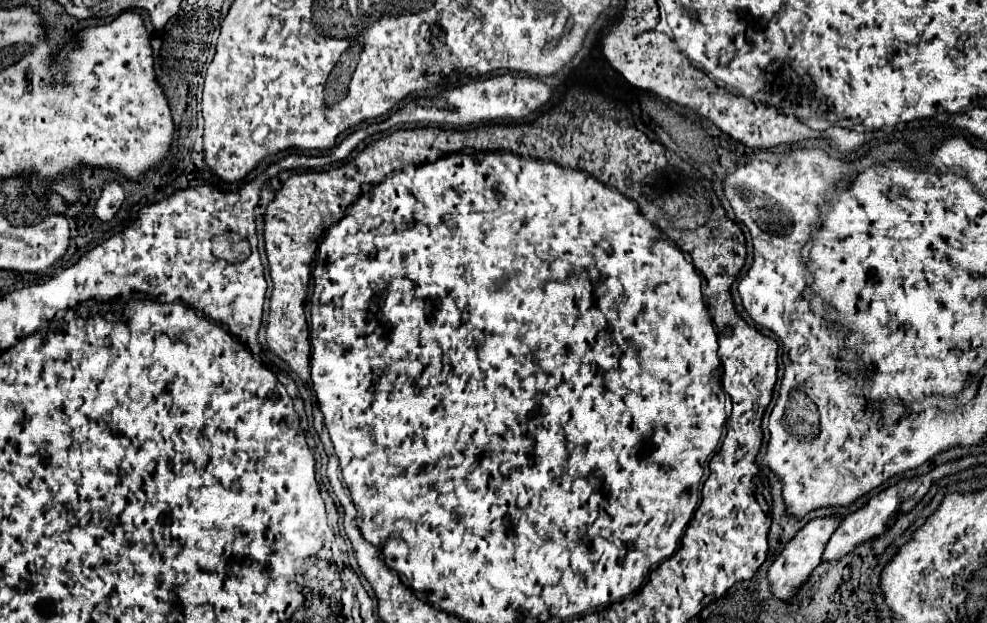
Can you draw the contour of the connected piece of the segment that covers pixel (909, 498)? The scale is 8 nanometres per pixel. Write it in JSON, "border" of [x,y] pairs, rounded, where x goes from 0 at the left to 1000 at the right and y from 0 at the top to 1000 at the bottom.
{"border":[[[976,735],[976,738],[972,738],[972,742],[966,742],[966,745],[953,745],[953,748],[945,751],[941,761],[937,761],[937,764],[931,764],[931,767],[927,767],[927,770],[921,770],[921,767],[919,767],[919,770],[913,770],[913,774],[909,774],[907,780],[899,783],[897,790],[884,796],[884,799],[878,806],[876,815],[872,815],[872,819],[860,825],[858,831],[854,831],[854,838],[850,841],[850,848],[844,854],[842,867],[838,870],[832,899],[834,899],[834,902],[852,899],[852,896],[858,892],[860,886],[864,886],[866,876],[872,876],[872,873],[876,873],[876,870],[880,870],[880,867],[884,867],[884,864],[889,864],[889,860],[895,860],[895,857],[907,841],[907,835],[909,835],[907,828],[925,819],[925,812],[941,790],[941,783],[943,783],[949,770],[961,764],[961,761],[968,761],[968,758],[978,754],[978,751],[980,751],[980,748],[978,748],[978,738],[980,738],[980,735]]]}

